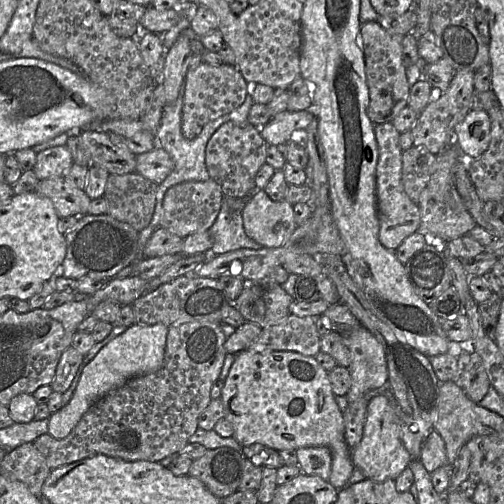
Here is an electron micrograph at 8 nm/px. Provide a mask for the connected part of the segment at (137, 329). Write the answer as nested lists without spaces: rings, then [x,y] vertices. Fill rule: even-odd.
[[[134,323],[102,347],[84,367],[70,401],[48,418],[48,434],[64,439],[78,424],[82,416],[101,398],[122,386],[135,376],[158,371],[163,364],[168,327],[163,324]]]

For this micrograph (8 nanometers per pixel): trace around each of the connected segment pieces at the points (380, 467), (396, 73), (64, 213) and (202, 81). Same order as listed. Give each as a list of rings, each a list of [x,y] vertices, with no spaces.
[[[386,394],[374,396],[367,407],[363,436],[360,443],[350,452],[355,468],[374,482],[381,483],[388,479],[395,480],[412,462],[400,434],[394,406]]]
[[[377,21],[364,22],[360,27],[360,43],[364,54],[369,89],[367,115],[374,125],[391,123],[397,114],[408,105],[411,86],[403,64],[403,36],[386,31]]]
[[[64,178],[40,180],[35,192],[51,200],[60,218],[86,215],[91,201],[83,190],[71,186]]]
[[[202,62],[187,72],[183,89],[181,132],[186,139],[194,139],[209,122],[228,115],[238,108],[249,94],[250,84],[235,65],[213,66]]]

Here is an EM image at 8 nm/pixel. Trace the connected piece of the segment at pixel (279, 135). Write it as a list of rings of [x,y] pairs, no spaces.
[[[285,110],[273,116],[264,126],[257,128],[267,145],[280,147],[293,140],[304,145],[304,135],[300,134],[304,134],[313,118],[312,110]]]

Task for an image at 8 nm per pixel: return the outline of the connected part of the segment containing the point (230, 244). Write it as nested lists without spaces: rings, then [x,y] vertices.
[[[225,196],[219,214],[209,229],[212,237],[211,256],[246,248],[258,250],[262,246],[249,238],[243,227],[241,211],[232,210],[226,202]]]

